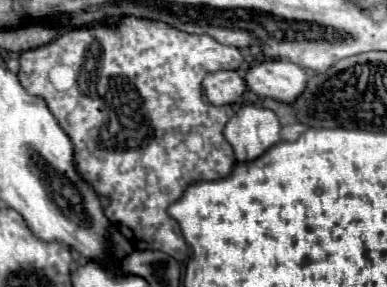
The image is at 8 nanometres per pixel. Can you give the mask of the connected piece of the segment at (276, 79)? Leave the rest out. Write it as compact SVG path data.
M266 60L252 66L244 82L256 96L274 98L280 102L294 102L306 86L306 72L288 60Z

